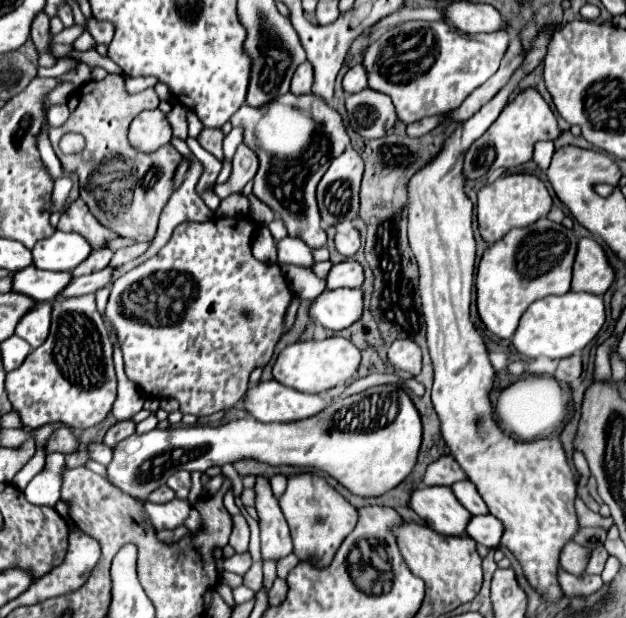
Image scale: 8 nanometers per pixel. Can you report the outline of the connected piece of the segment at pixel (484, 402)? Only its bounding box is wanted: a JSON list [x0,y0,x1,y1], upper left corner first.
[408,28,578,600]

